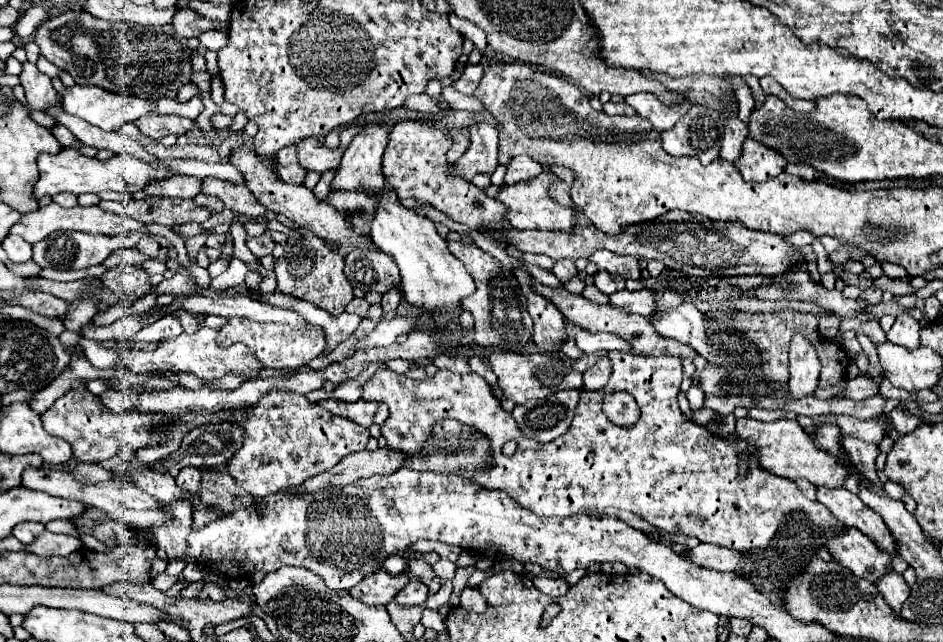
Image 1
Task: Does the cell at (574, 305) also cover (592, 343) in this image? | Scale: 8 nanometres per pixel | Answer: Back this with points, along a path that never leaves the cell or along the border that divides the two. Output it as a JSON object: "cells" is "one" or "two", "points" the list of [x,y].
{"cells":"two","points":[[564,319],[569,319],[571,322],[581,325],[583,328],[594,333],[610,332],[619,336]]}

